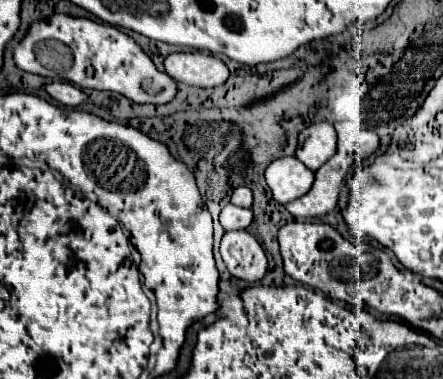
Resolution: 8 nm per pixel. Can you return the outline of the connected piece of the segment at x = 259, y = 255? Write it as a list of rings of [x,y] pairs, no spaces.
[[[247,230],[225,232],[221,238],[221,256],[227,270],[247,282],[257,282],[265,276],[267,256],[253,234]]]

